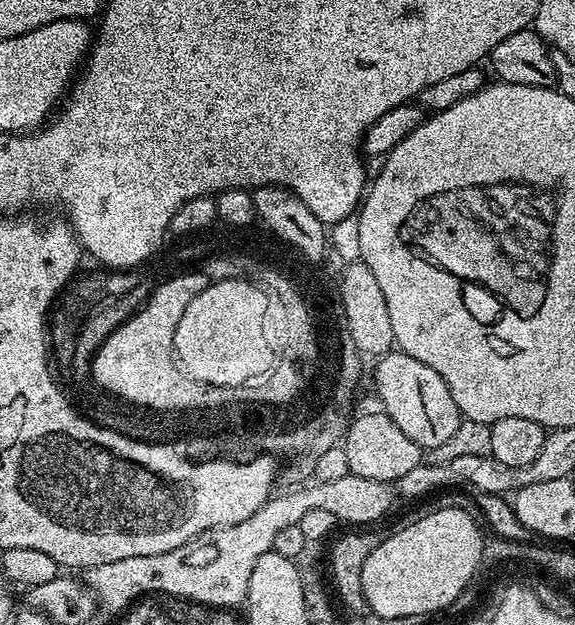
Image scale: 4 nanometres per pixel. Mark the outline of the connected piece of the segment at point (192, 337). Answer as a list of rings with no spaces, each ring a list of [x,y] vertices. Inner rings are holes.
[[[248,279],[216,280],[189,303],[177,324],[175,354],[187,360],[195,376],[215,384],[236,384],[267,368],[268,350],[260,332],[260,316],[269,311],[269,296],[262,291],[258,283]]]

